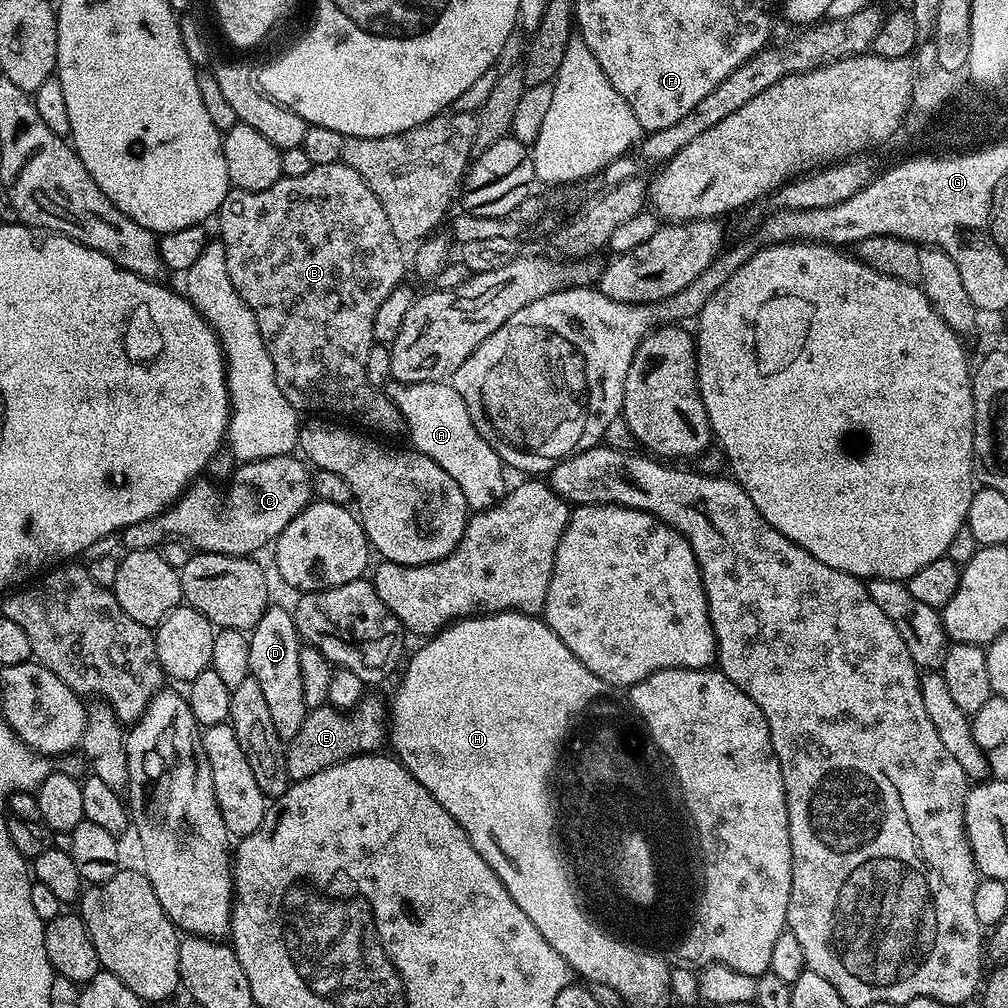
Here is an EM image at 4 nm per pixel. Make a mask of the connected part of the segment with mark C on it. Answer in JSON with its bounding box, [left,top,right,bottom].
[123,454,313,557]

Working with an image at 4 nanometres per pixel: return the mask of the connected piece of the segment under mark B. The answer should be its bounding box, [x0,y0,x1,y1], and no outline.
[218,162,405,437]

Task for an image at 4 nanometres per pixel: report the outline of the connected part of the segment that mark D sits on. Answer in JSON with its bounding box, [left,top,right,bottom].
[250,606,310,742]

